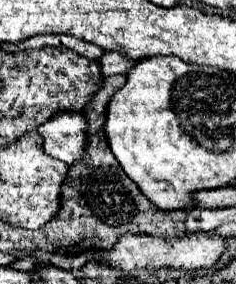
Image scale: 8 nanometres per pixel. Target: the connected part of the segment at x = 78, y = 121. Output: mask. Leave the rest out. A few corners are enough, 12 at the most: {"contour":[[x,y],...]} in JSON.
{"contour":[[63,113],[39,125],[47,155],[73,165],[85,155],[87,119]]}

